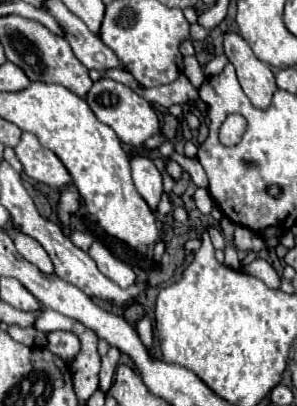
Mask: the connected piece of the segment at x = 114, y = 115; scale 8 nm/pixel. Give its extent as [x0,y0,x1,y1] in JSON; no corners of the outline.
[87,77,159,147]

